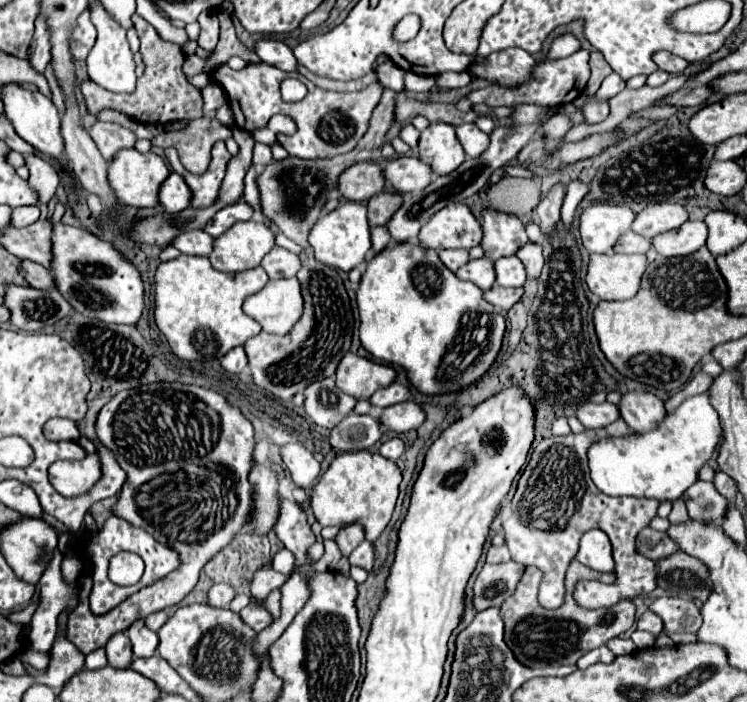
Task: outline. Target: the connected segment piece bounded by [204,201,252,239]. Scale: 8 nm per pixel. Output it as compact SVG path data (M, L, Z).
M236 201L232 205L226 205L224 209L220 209L204 227L206 233L210 233L210 237L220 237L226 229L230 229L234 223L238 221L250 221L252 219L252 207L246 201Z

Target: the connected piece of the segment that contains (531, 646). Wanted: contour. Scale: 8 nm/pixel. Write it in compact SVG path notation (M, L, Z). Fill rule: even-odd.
M574 559L568 567L568 573L566 573L564 605L558 607L558 609L552 609L552 611L540 607L540 603L536 599L540 579L542 579L542 573L536 567L526 567L526 573L520 579L514 595L508 597L500 607L500 615L502 615L504 625L506 625L504 641L512 649L514 657L530 669L532 667L548 667L548 665L554 665L554 667L576 665L582 655L586 655L588 651L592 651L596 647L602 647L606 641L610 641L618 635L622 635L634 623L636 605L634 605L632 599L620 599L614 607L596 609L596 611L582 609L572 599L572 591L574 591L576 581L596 579L596 581L602 581L602 583L614 583L616 581L614 573L592 571L592 569L584 567L582 563L578 563Z

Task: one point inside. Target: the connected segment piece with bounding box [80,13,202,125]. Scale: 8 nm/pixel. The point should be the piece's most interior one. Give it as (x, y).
(162, 92)

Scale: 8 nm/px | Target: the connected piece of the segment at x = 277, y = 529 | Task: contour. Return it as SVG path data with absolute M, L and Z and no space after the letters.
M280 498L280 511L273 527L274 533L282 541L286 549L290 549L296 557L296 565L292 573L296 573L302 565L312 565L314 561L308 557L310 545L314 545L316 537L307 522L305 510L296 502Z

